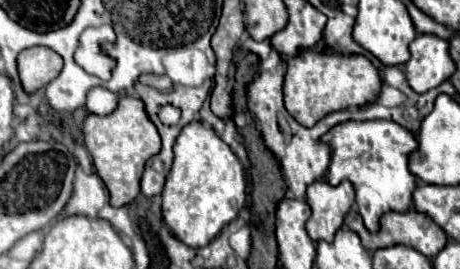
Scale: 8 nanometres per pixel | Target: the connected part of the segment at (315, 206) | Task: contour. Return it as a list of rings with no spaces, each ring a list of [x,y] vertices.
[[[318,180],[308,188],[306,202],[312,208],[312,216],[306,222],[308,236],[314,242],[330,242],[354,202],[354,188],[350,182],[330,186],[326,180]]]

